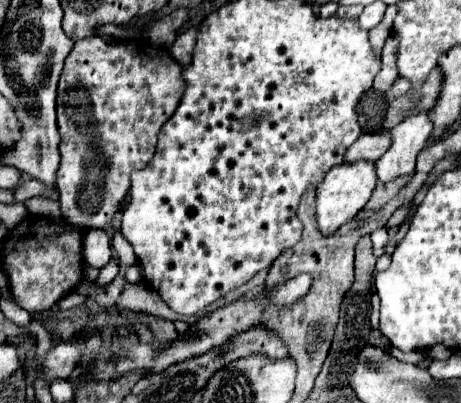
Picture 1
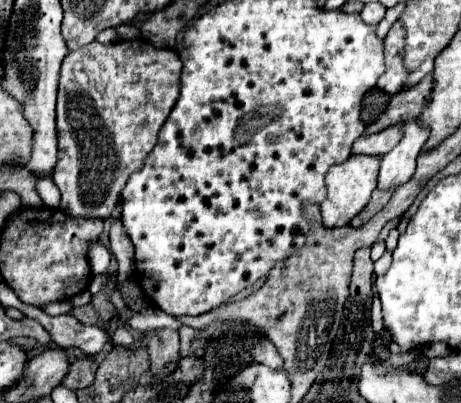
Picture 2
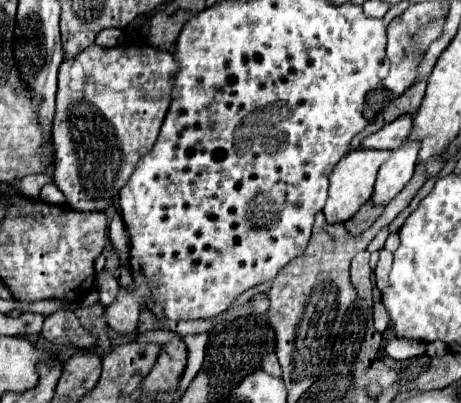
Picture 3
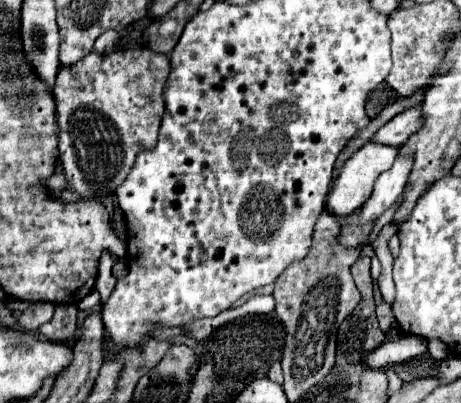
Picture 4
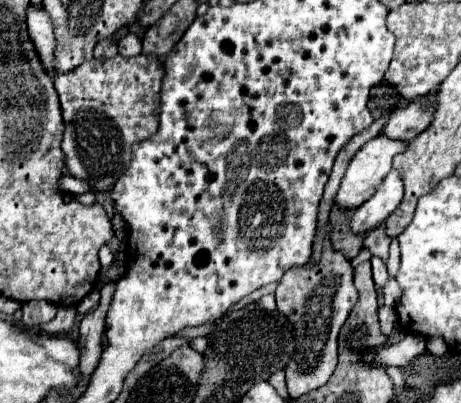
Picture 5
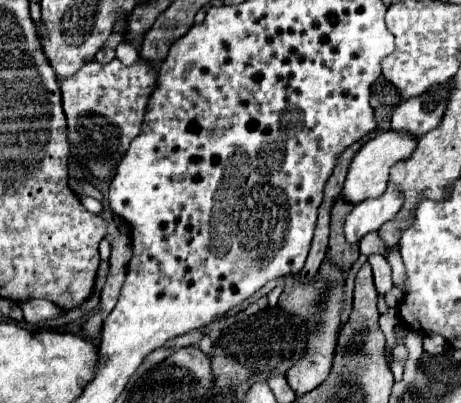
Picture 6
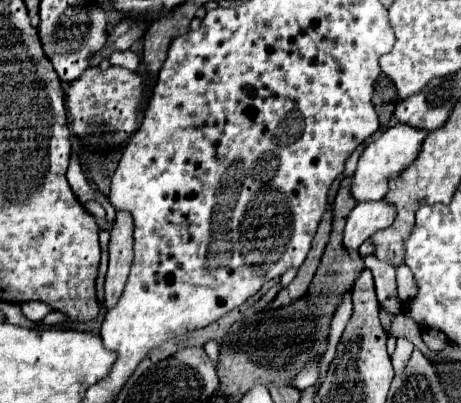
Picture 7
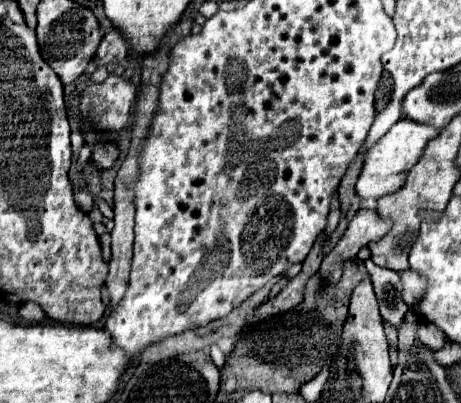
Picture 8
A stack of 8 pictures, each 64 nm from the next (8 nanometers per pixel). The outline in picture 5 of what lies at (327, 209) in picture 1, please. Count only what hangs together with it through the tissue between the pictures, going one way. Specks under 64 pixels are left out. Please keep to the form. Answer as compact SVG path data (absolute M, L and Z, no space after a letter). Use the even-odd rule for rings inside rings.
M376 136L372 138L368 144L364 144L364 148L360 148L360 152L350 160L348 164L348 170L342 178L342 184L338 188L338 194L336 194L336 200L334 204L340 208L340 210L354 210L358 208L360 204L364 204L376 190L376 186L382 182L382 178L392 170L392 158L398 154L398 152L404 152L404 146L406 142L396 142L396 140L388 140L384 136Z

